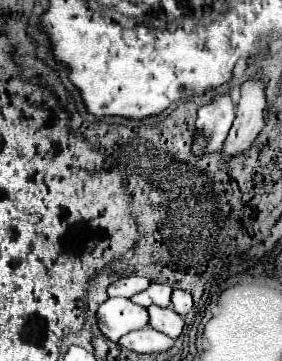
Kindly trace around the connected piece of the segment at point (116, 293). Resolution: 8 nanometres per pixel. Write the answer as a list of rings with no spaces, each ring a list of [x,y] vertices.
[[[139,275],[121,277],[109,285],[109,297],[131,297],[135,293],[145,291],[149,285],[151,285],[151,281],[145,277],[139,277]]]

